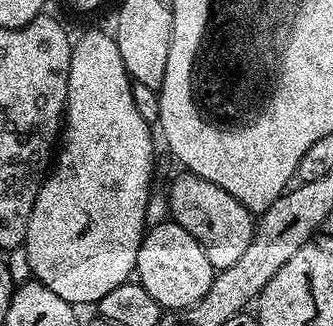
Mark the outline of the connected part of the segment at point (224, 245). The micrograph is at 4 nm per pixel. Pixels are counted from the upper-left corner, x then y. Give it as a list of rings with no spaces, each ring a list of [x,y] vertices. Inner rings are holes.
[[[181,172],[181,175],[169,186],[169,210],[172,221],[178,222],[207,252],[214,271],[231,268],[247,252],[247,244],[253,239],[254,215],[245,203],[235,200],[231,192],[223,192],[219,184],[203,180],[197,174]]]

